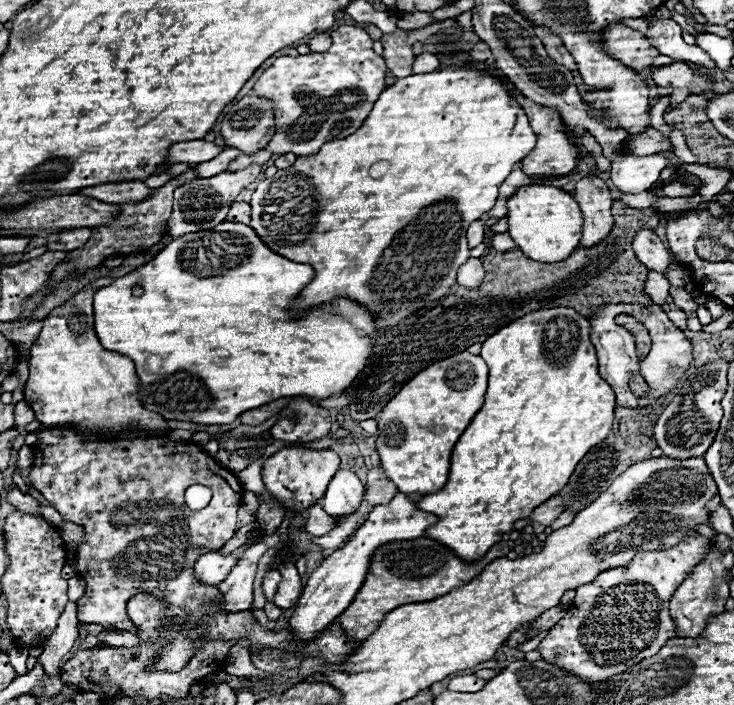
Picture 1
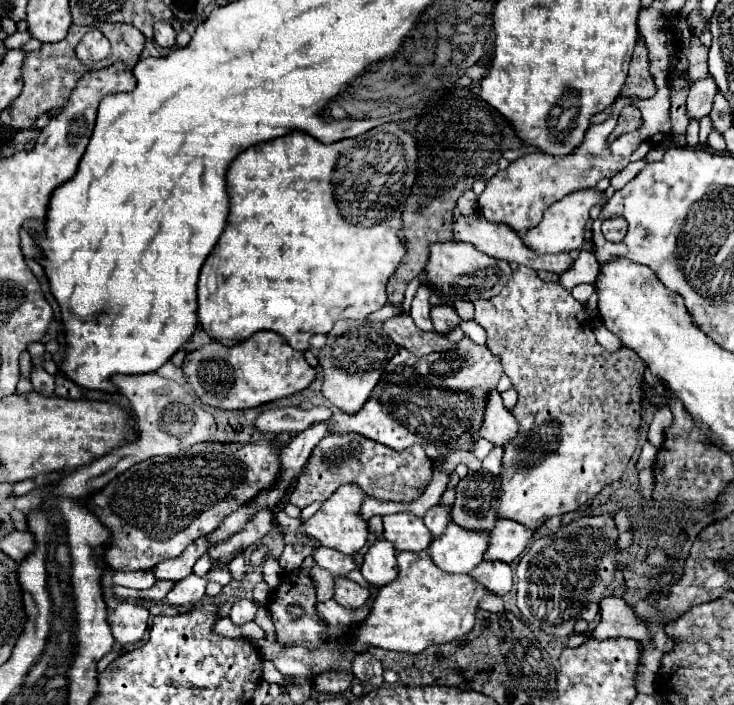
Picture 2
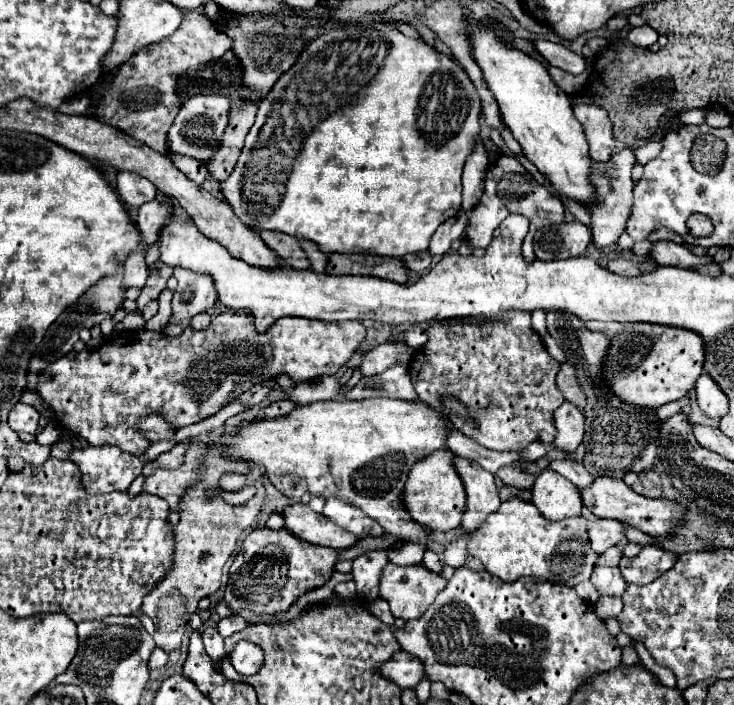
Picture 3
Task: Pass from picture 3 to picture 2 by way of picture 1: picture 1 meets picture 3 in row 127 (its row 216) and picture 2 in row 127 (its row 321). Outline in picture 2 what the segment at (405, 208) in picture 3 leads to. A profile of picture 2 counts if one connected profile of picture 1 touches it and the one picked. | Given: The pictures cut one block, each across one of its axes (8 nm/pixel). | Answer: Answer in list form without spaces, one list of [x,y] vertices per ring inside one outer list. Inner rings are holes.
[[[396,122],[386,124],[386,144],[384,144],[384,128],[378,126],[378,128],[372,128],[368,134],[338,140],[332,144],[324,144],[306,132],[294,130],[294,132],[288,132],[284,136],[276,138],[276,140],[268,140],[264,144],[256,144],[256,146],[244,150],[234,160],[232,168],[228,170],[228,186],[230,186],[230,216],[228,218],[230,220],[227,220],[218,244],[206,258],[202,272],[200,272],[200,280],[198,280],[198,320],[200,320],[202,328],[206,328],[206,332],[212,338],[216,338],[218,342],[222,342],[226,346],[244,342],[260,330],[272,330],[272,332],[278,332],[280,336],[284,336],[284,340],[288,340],[288,344],[292,348],[304,352],[304,350],[308,350],[308,340],[312,334],[316,334],[316,332],[328,334],[332,330],[334,322],[338,322],[338,320],[346,320],[346,318],[364,320],[368,314],[382,308],[388,302],[386,284],[408,252],[406,240],[400,236],[400,232],[404,228],[402,226],[402,208],[404,208],[406,198],[410,196],[416,176],[418,176],[416,138],[412,134],[404,132]]]

